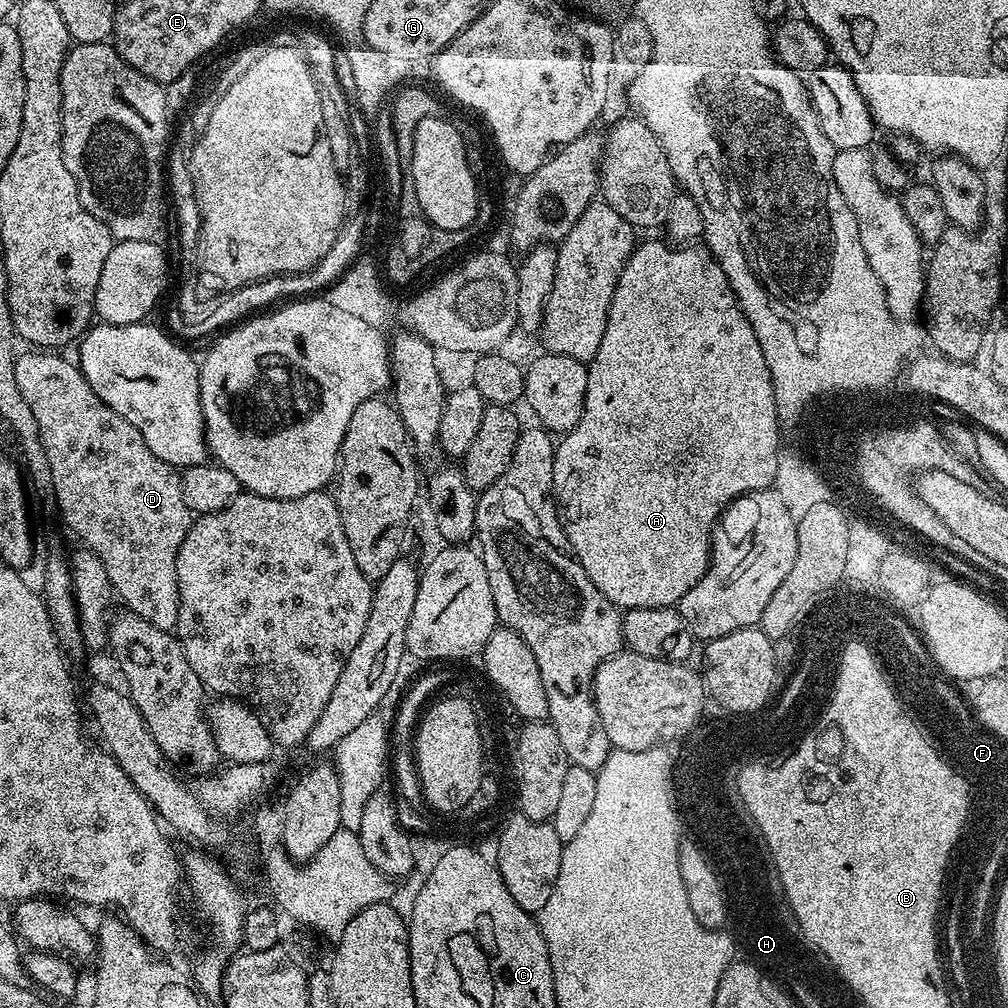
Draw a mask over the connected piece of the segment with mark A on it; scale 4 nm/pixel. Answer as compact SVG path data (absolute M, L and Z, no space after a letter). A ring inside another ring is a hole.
M648 240L633 247L632 257L626 262L616 283L606 334L602 334L602 346L598 346L598 354L587 361L588 381L582 418L578 418L578 426L563 433L561 440L564 441L555 445L556 457L552 463L552 487L568 547L582 570L586 570L590 582L594 582L604 597L621 610L679 605L680 599L700 581L702 574L706 574L710 537L720 513L747 492L772 488L779 474L779 458L782 455L781 421L776 414L776 395L770 370L766 366L766 358L762 358L762 346L758 346L758 338L746 314L740 309L722 266L707 247L673 246L661 240Z

